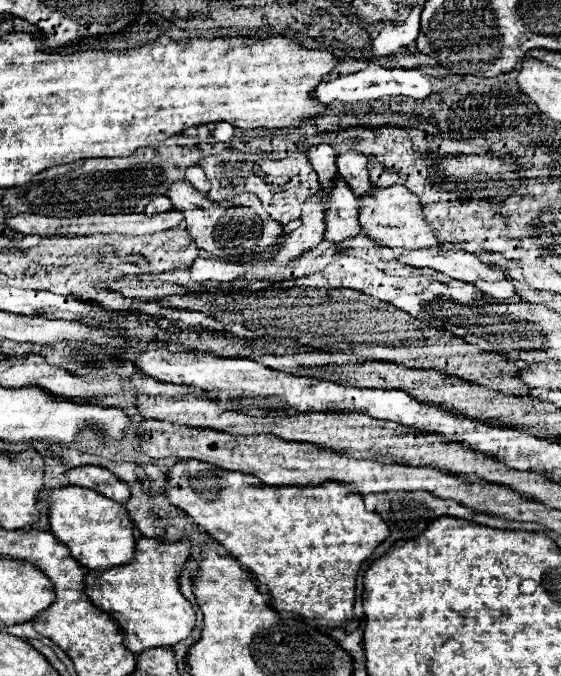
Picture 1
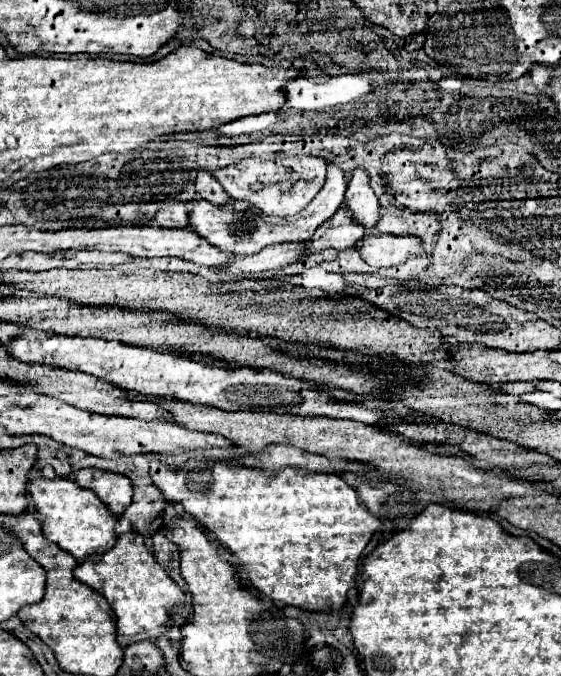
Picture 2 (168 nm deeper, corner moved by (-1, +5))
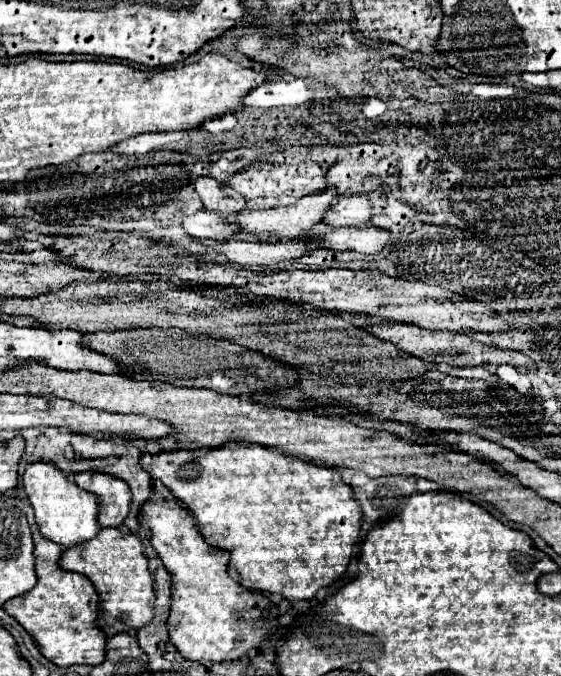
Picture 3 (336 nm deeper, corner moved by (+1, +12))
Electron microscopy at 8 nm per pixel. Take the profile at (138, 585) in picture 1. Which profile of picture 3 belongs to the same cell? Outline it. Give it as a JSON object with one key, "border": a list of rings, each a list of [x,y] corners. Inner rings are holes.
{"border":[[[101,528],[93,540],[73,546],[61,554],[59,566],[63,570],[87,576],[101,596],[99,624],[107,636],[121,632],[135,632],[153,620],[153,578],[147,568],[147,558],[137,534],[121,532],[119,528]],[[141,574],[141,576],[139,576]]]}

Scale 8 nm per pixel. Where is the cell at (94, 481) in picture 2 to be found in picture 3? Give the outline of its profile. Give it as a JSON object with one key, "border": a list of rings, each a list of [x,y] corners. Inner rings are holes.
{"border":[[[79,472],[75,474],[75,484],[99,498],[97,522],[101,526],[123,524],[131,504],[131,490],[125,480],[103,472]]]}

